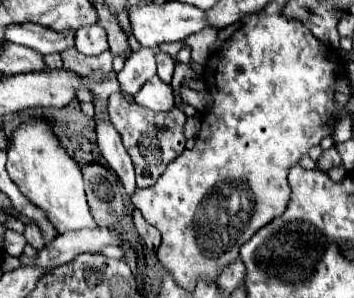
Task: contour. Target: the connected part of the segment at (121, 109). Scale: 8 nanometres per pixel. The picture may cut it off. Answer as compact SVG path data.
M121 94L109 96L109 118L115 126L115 130L123 138L123 146L127 154L131 156L131 162L135 166L137 174L137 186L149 188L159 180L163 170L169 162L173 162L183 150L185 150L185 136L183 136L183 124L185 124L185 112L179 106L173 106L167 112L151 112L139 104L129 104Z

